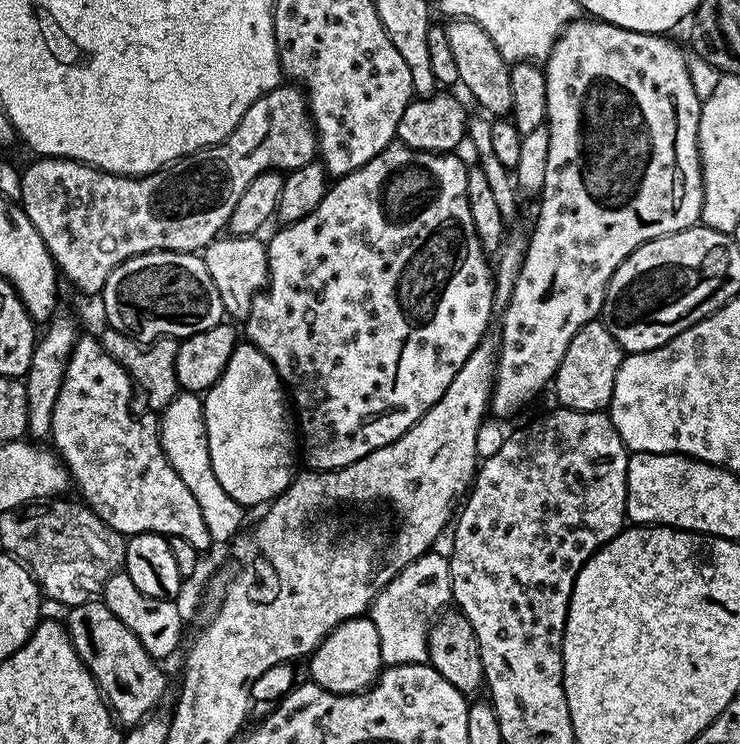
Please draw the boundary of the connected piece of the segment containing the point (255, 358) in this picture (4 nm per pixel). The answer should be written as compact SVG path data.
M237 343L218 382L214 382L214 386L203 393L202 403L210 466L214 468L214 478L218 478L218 486L222 486L222 490L226 490L226 494L230 494L230 498L234 498L234 502L241 506L264 506L281 496L294 479L292 467L296 460L298 464L298 436L294 431L293 413L292 416L288 413L290 404L286 399L285 386L270 358L266 358L266 354L262 354L262 350L258 350L253 344Z

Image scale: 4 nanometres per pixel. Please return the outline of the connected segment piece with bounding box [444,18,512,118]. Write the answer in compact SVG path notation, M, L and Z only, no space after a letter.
M452 18L444 28L446 42L450 46L450 54L454 54L454 62L458 66L460 84L468 87L468 92L493 117L500 118L511 113L510 98L510 64L498 54L494 42L490 42L490 34L478 26L473 20Z

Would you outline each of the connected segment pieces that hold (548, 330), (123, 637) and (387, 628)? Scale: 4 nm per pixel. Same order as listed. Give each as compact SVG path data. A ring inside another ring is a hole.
M577 18L571 20L560 31L560 36L554 42L552 52L543 65L548 107L546 127L550 134L550 150L546 154L546 178L544 187L538 193L540 213L536 216L536 229L528 236L528 249L524 255L522 270L518 274L518 282L514 282L510 302L502 308L504 317L500 320L500 336L498 335L496 375L492 382L490 401L491 415L510 415L519 404L534 399L547 384L549 387L553 383L558 366L562 362L562 354L566 354L566 346L570 346L570 338L574 338L574 334L578 334L582 326L586 326L603 313L608 279L614 274L614 270L618 270L618 266L622 266L622 262L634 249L659 236L691 228L700 220L704 197L698 146L702 96L701 93L696 93L696 88L692 85L692 76L688 73L688 60L684 57L683 50L678 45L671 44L668 39L669 37L664 34L626 30L607 24L605 20Z
M93 598L87 604L73 604L67 612L66 627L74 650L99 684L113 717L124 726L143 720L163 701L160 700L164 696L164 672L160 669L163 667L99 599Z
M429 550L406 565L370 605L370 618L380 639L380 659L387 665L422 664L427 661L428 630L452 600L449 557L436 551Z

